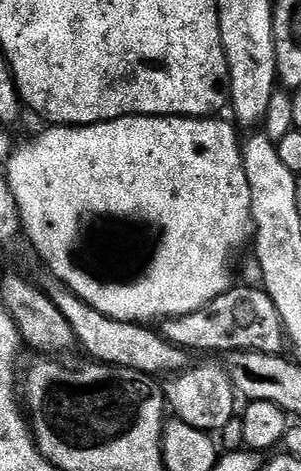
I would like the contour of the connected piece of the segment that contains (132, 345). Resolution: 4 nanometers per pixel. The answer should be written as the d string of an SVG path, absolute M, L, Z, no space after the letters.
M47 275L47 278L41 281L41 288L47 294L47 298L55 304L57 311L61 311L65 319L69 319L69 327L73 327L78 348L83 348L87 352L84 354L90 360L152 375L174 375L188 368L188 350L178 349L173 343L166 341L162 332L155 330L154 333L153 330L146 329L151 327L143 323L118 321L101 315L97 307L89 307L89 303L82 301L65 282L53 275Z

